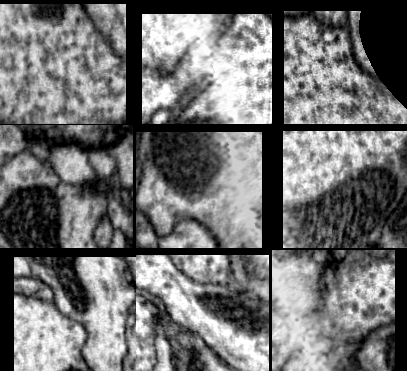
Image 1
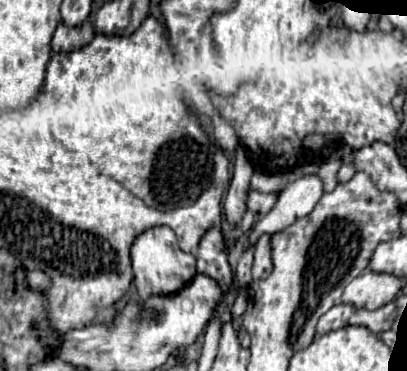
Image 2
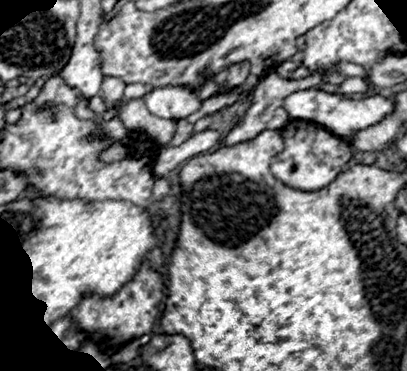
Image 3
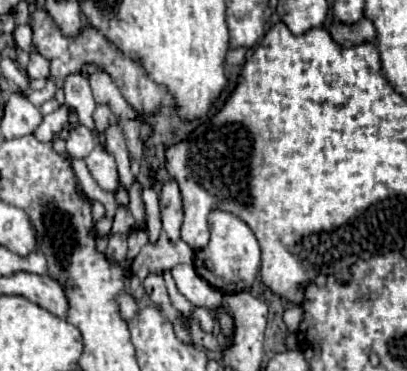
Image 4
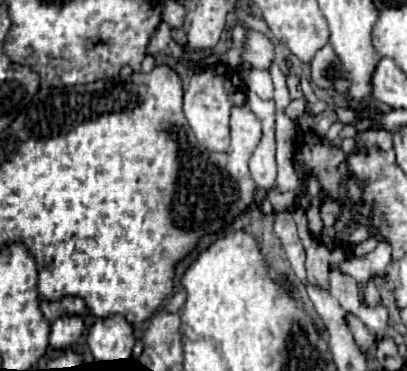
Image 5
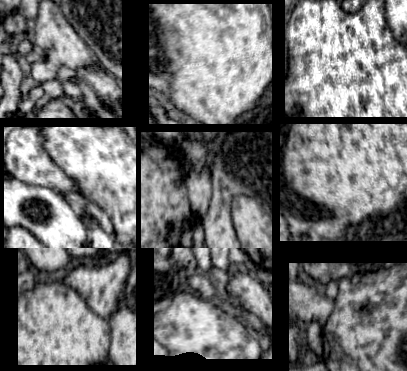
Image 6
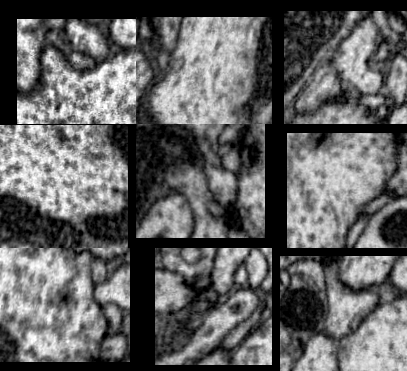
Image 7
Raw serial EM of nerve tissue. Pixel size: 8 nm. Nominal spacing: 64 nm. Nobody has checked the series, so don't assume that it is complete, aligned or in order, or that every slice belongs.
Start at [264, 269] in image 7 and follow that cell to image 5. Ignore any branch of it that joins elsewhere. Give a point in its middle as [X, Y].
[260, 81]

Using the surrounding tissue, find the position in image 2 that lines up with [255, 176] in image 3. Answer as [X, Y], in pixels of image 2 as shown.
[175, 211]

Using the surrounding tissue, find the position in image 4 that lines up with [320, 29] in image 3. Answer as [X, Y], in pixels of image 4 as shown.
[137, 339]

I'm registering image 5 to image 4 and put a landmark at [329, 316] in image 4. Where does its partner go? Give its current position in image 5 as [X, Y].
[123, 29]

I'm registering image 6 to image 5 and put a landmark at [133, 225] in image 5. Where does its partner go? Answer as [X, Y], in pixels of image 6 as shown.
[316, 101]

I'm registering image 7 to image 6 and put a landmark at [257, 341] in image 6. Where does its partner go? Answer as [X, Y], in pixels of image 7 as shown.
[230, 355]

